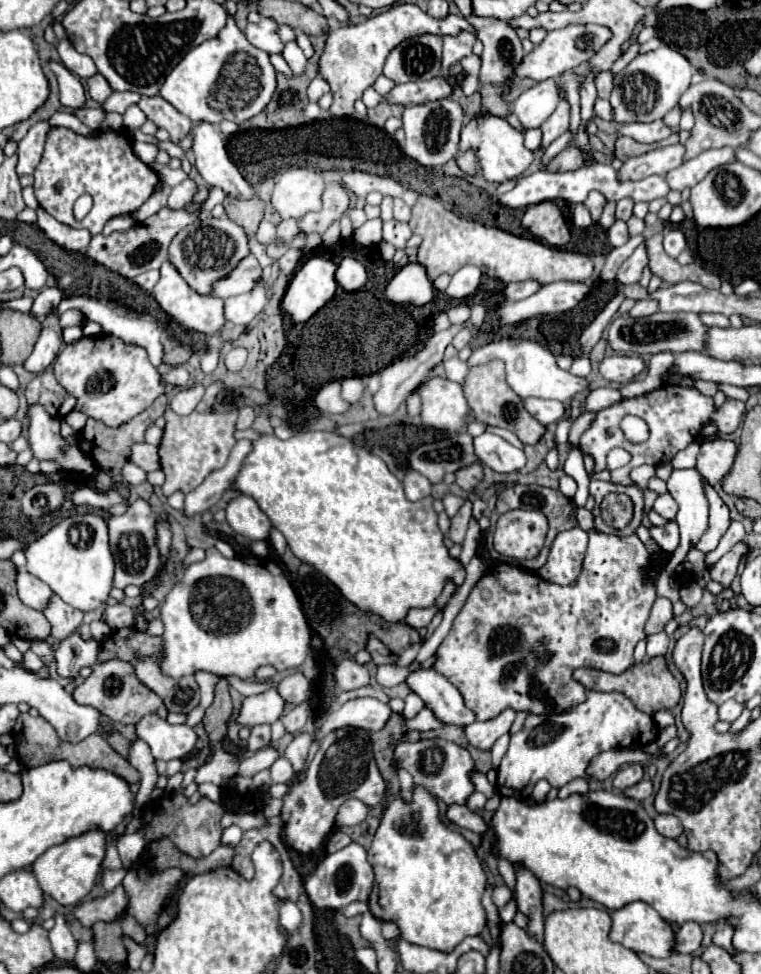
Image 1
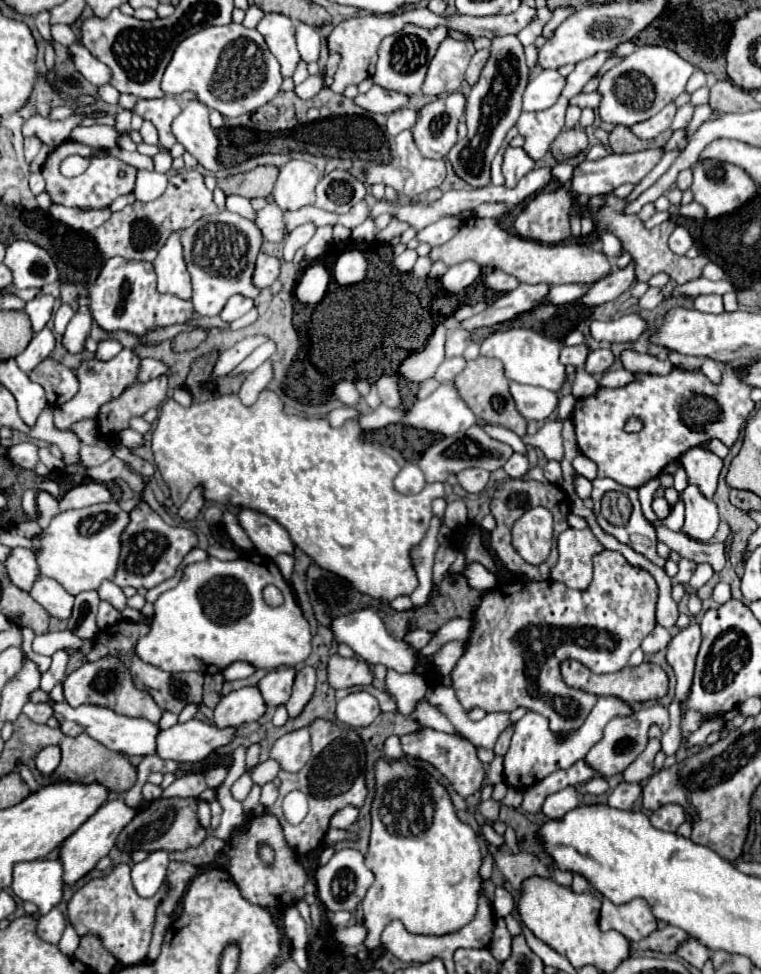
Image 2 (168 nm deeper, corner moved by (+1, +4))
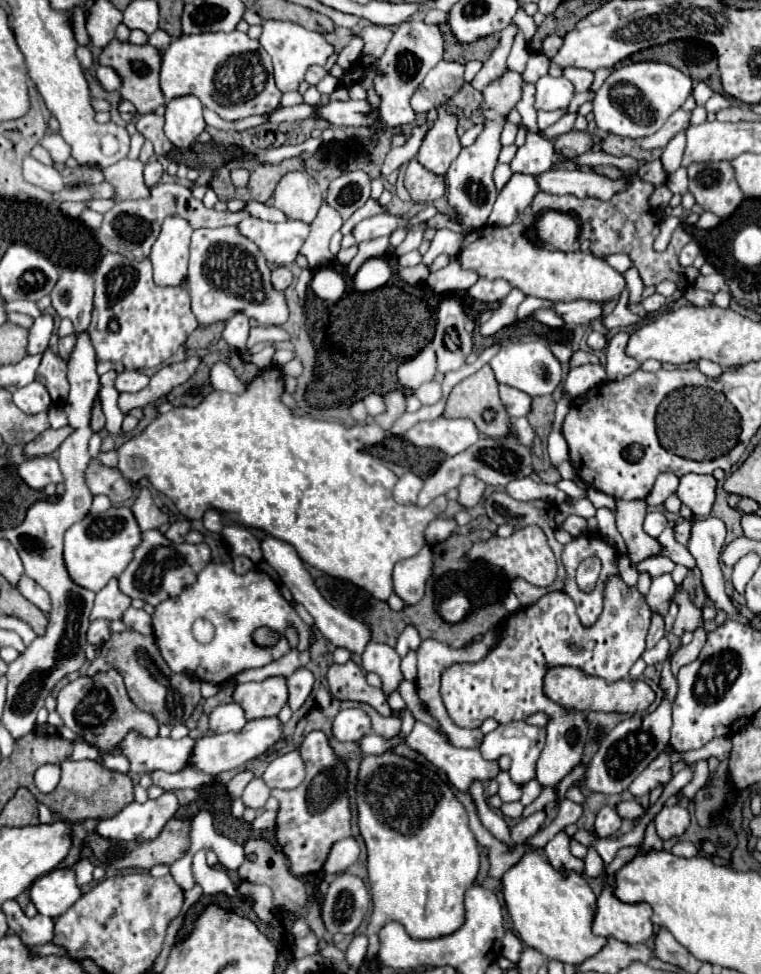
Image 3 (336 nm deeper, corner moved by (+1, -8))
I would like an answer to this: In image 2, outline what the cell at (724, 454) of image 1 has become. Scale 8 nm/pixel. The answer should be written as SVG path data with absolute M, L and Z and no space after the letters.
M693 447L681 457L681 465L687 473L687 483L697 485L699 491L707 499L711 499L717 489L717 477L721 473L723 461L711 451L705 451L701 447Z

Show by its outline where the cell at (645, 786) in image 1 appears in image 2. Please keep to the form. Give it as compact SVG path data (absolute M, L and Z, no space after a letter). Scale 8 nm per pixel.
M619 783L613 793L609 795L607 799L607 805L609 807L615 807L615 809L631 809L633 803L639 799L641 795L641 785L639 783Z

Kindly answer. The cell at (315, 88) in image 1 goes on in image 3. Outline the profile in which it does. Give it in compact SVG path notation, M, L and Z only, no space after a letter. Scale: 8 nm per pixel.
M353 37L351 39L351 43L337 55L337 65L341 67L341 69L349 69L349 67L353 67L353 63L357 61L357 57L359 57L359 53L361 53L361 49L363 49L363 41L359 39L359 37Z

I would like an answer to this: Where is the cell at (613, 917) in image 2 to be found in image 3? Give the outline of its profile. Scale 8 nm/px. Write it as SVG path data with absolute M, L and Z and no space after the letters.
M607 883L597 899L593 933L607 939L613 937L623 943L645 943L653 937L651 907L647 903L621 903L615 899L611 883Z

